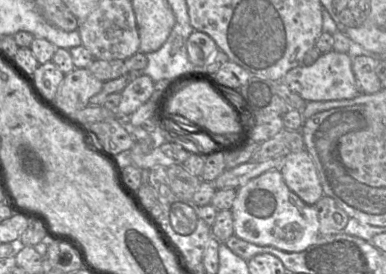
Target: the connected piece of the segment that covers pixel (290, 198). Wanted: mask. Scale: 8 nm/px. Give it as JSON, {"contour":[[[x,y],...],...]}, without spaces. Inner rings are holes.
{"contour":[[[279,170],[267,171],[236,190],[230,211],[238,238],[288,253],[302,252],[317,241],[319,220],[314,206],[303,202],[287,187]]]}

